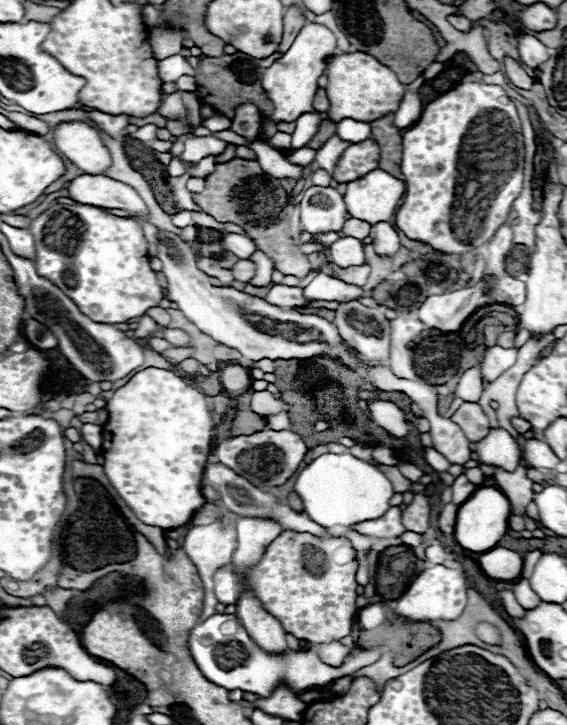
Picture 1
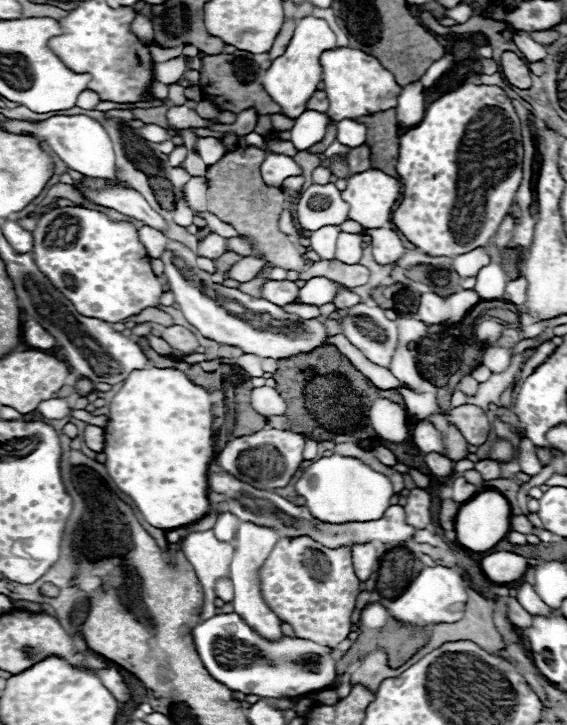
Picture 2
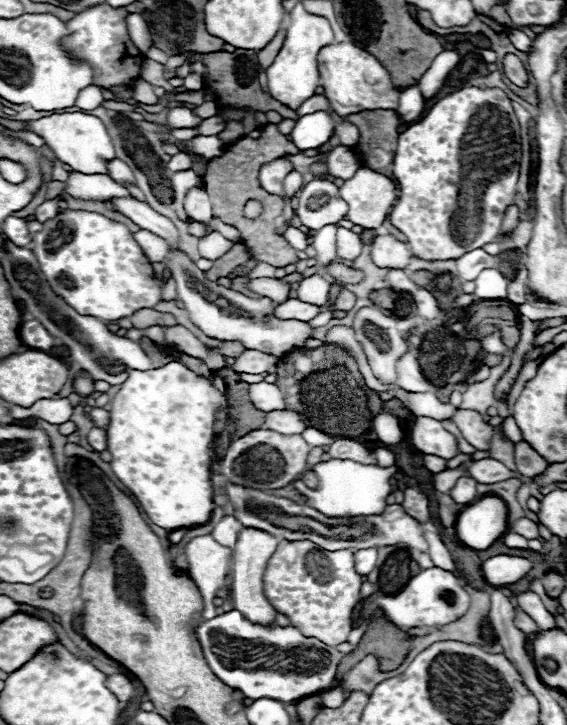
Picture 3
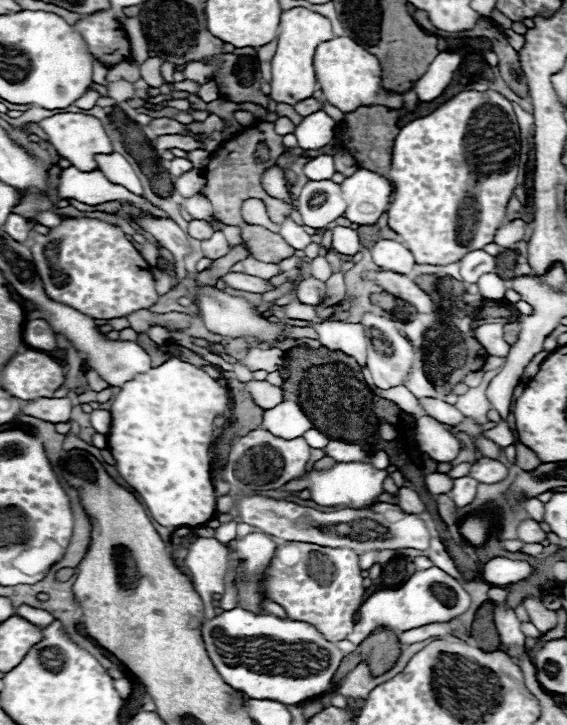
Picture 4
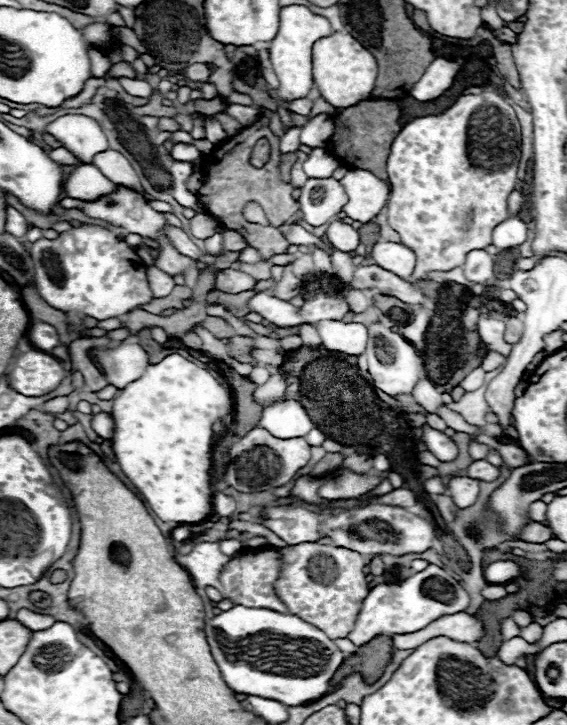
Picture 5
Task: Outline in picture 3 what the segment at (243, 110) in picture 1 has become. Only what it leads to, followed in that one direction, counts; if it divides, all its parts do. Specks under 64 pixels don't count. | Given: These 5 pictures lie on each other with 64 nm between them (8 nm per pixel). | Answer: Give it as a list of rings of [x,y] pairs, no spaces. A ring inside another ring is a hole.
[[[208,118],[208,120],[202,120],[202,124],[196,128],[200,134],[206,134],[206,136],[210,136],[210,134],[220,134],[222,130],[224,130],[224,122],[220,120],[220,118]]]

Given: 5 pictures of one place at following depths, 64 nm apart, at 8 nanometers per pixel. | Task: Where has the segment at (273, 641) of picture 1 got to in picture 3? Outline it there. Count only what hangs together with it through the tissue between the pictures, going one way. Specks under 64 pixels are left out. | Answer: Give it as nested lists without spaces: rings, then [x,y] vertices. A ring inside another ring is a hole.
[[[242,528],[238,532],[238,540],[234,546],[234,564],[232,564],[232,602],[234,608],[244,612],[244,616],[248,616],[248,620],[252,620],[254,624],[274,624],[276,622],[276,612],[270,606],[270,602],[266,600],[264,592],[262,592],[262,576],[264,576],[264,568],[266,562],[270,560],[270,556],[274,554],[278,546],[278,538],[258,530],[258,528]]]

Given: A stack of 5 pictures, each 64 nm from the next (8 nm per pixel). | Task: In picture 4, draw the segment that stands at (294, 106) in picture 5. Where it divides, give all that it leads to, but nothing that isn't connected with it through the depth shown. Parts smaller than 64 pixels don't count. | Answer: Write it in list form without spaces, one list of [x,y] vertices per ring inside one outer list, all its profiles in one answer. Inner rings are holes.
[[[306,98],[306,100],[302,100],[302,102],[298,102],[298,104],[294,106],[294,110],[296,110],[300,116],[308,116],[308,114],[312,114],[312,112],[318,112],[320,108],[322,108],[322,102],[316,100],[316,98]]]

